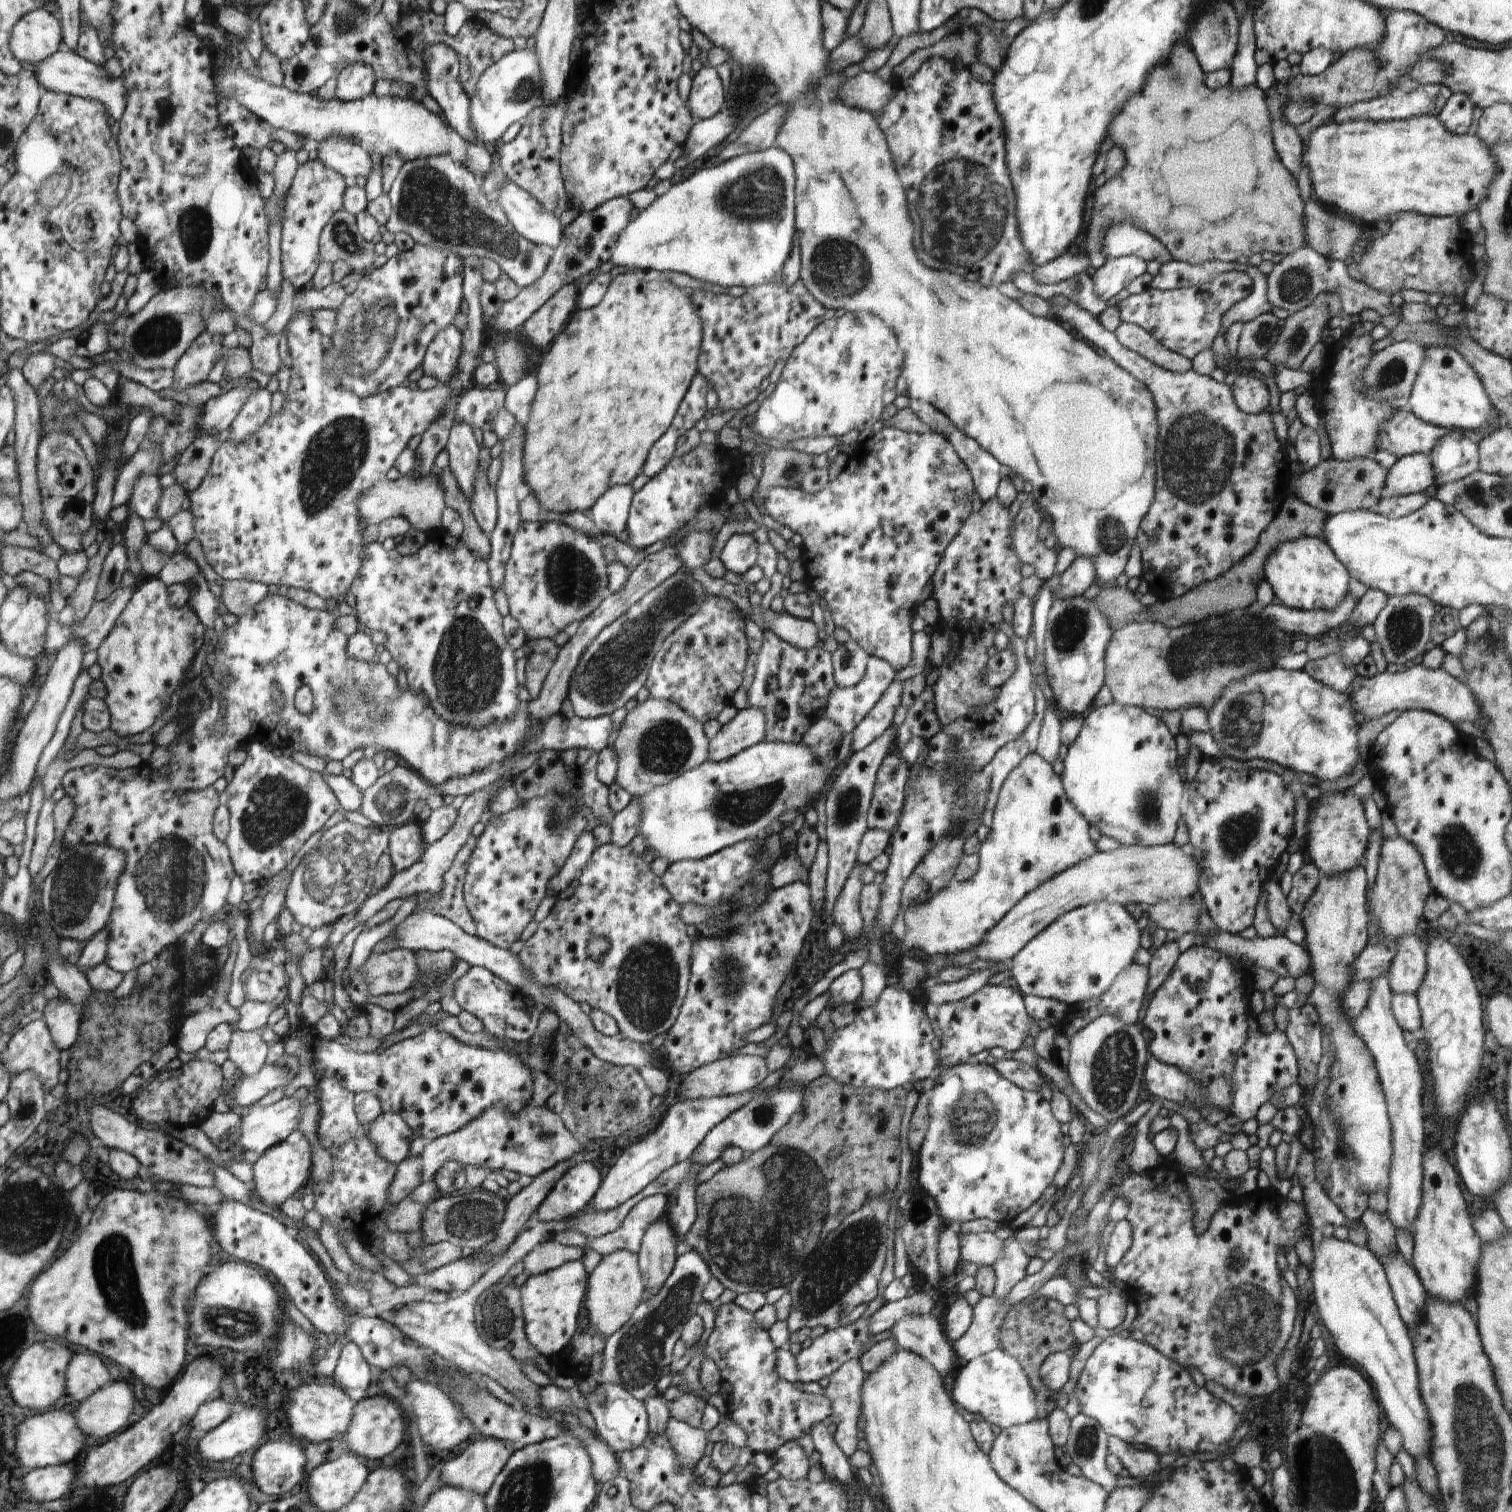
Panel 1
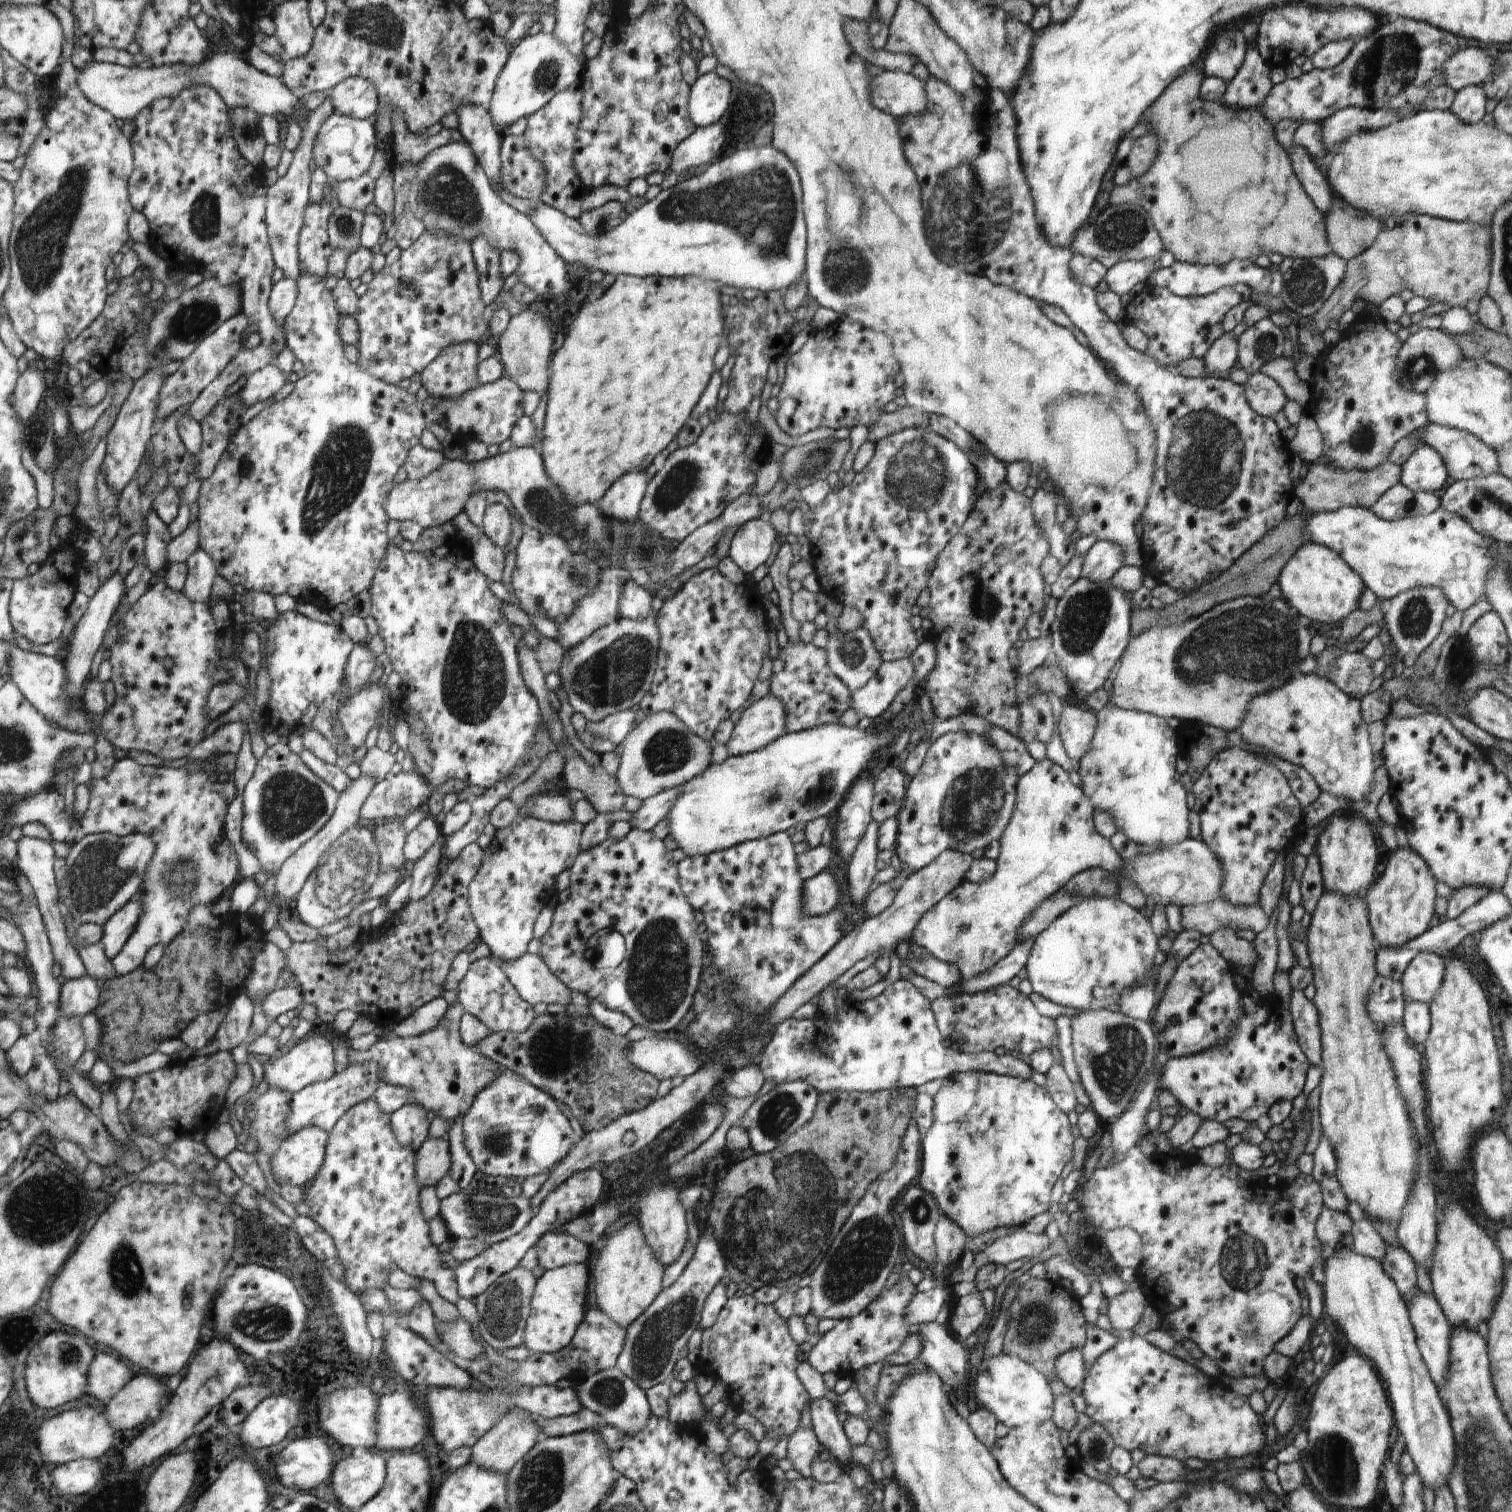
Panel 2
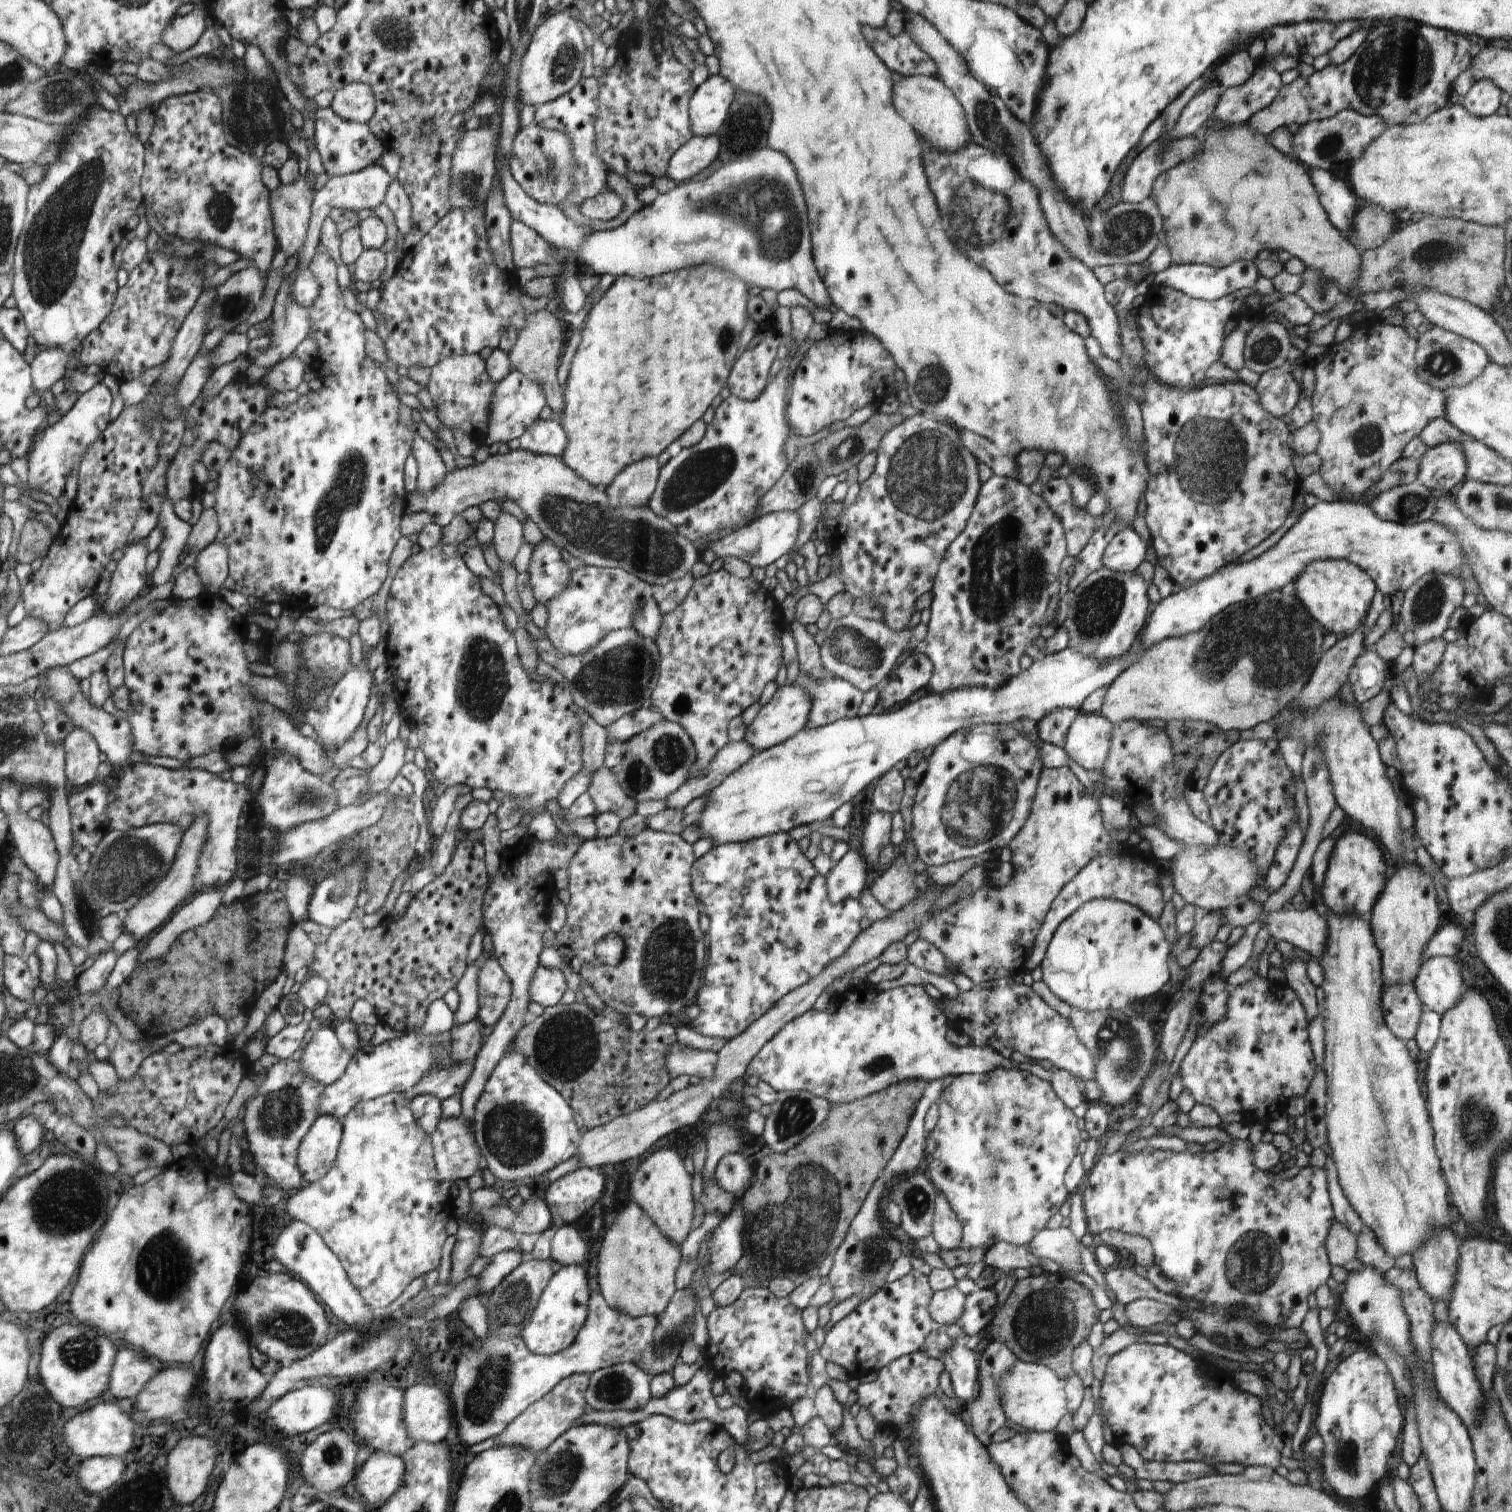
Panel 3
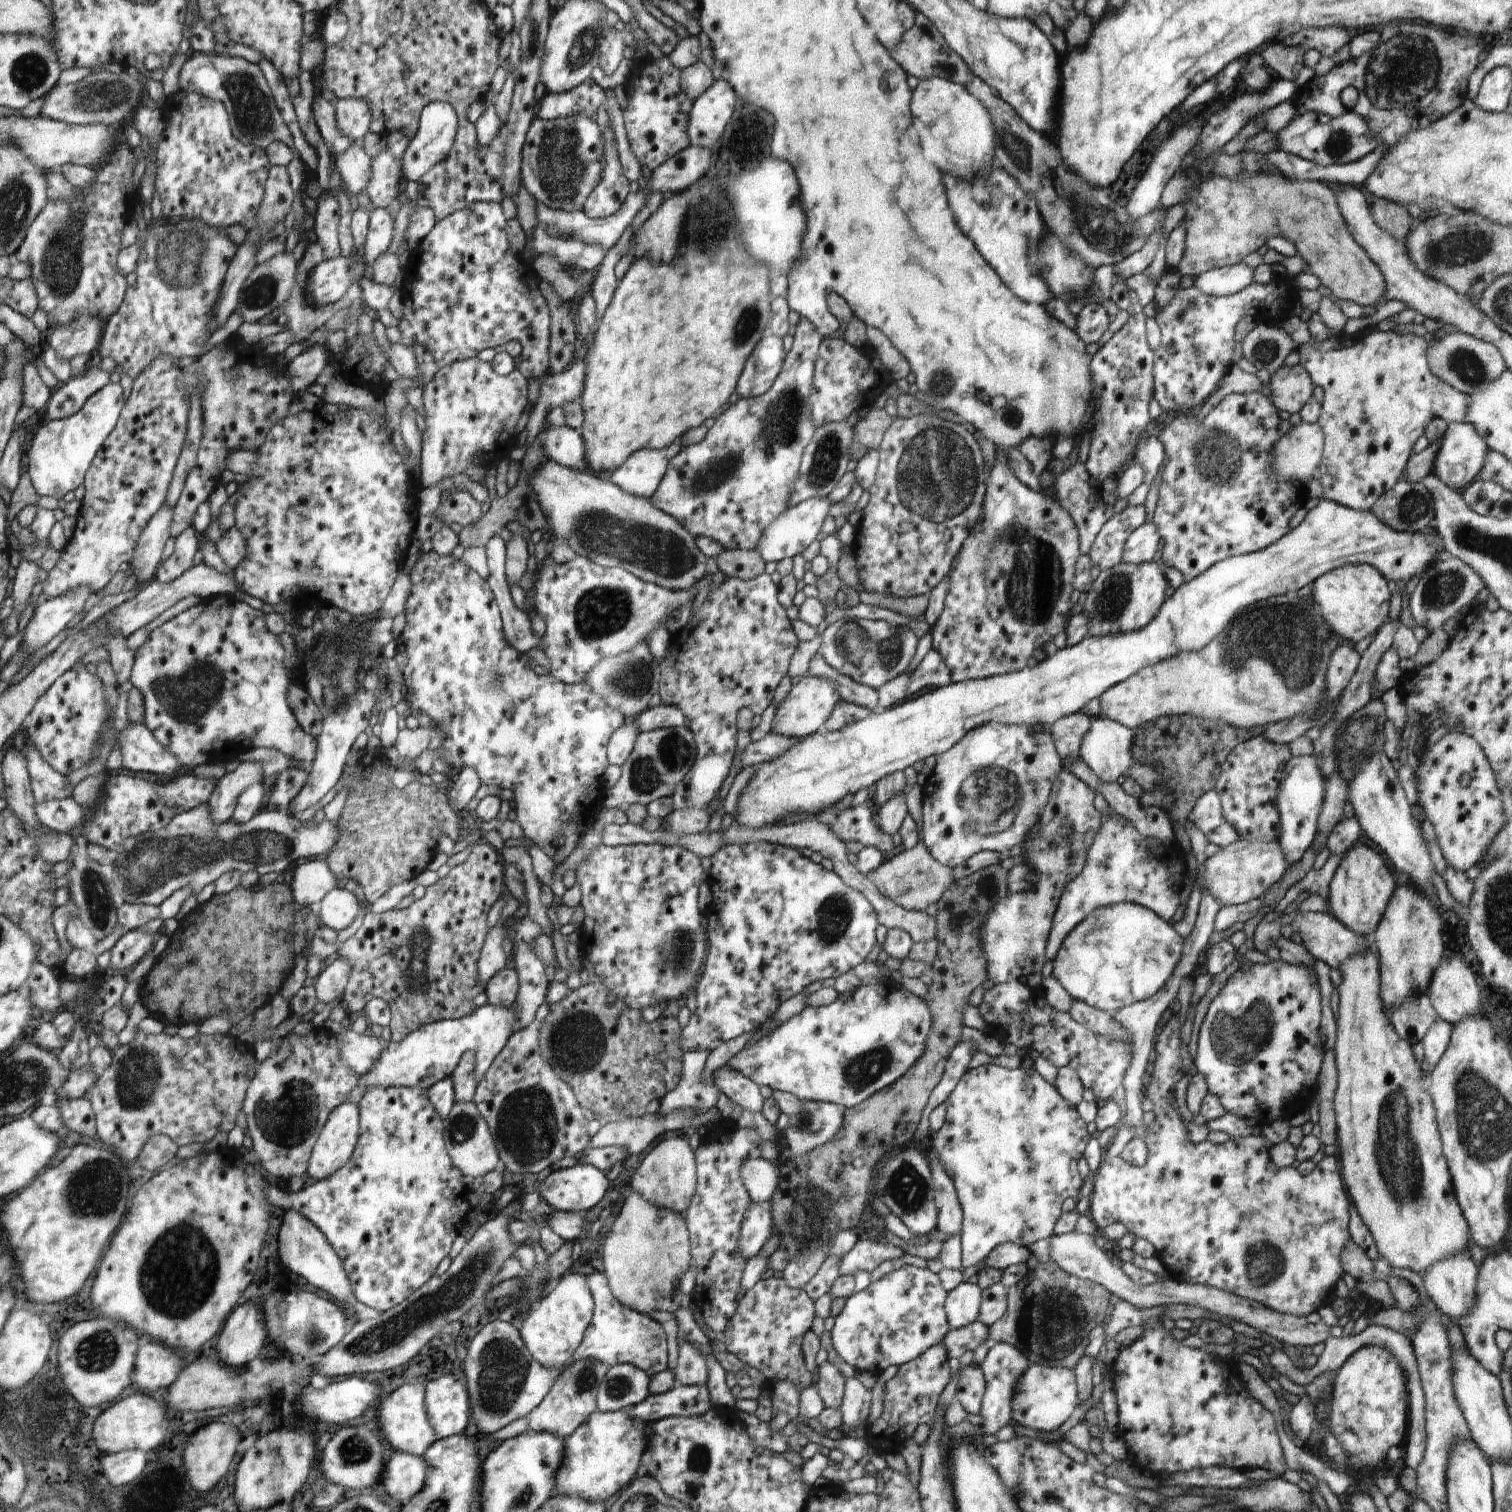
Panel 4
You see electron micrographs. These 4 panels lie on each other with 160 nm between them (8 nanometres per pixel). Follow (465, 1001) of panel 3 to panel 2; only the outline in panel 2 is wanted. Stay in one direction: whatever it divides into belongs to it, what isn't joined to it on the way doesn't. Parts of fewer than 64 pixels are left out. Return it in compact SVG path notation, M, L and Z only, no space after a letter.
M456 1000L448 1007L437 1027L426 1034L415 1037L399 1037L392 1034L388 1039L376 1042L366 1051L355 1050L350 1046L347 1048L347 1064L382 1065L382 1083L410 1089L406 1103L423 1107L427 1112L428 1122L434 1117L446 1119L449 1129L470 1110L480 1091L500 1075L507 1073L490 1058L487 1059L478 1050L463 1043L459 1022L464 1012L462 1005Z

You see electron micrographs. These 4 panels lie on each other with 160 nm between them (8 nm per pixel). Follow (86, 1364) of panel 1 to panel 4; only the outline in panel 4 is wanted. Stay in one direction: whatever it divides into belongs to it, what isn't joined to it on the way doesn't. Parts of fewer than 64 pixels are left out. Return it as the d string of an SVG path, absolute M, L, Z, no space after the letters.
M152 1340L139 1346L135 1362L136 1370L132 1374L134 1386L148 1394L174 1383L184 1364L176 1352Z

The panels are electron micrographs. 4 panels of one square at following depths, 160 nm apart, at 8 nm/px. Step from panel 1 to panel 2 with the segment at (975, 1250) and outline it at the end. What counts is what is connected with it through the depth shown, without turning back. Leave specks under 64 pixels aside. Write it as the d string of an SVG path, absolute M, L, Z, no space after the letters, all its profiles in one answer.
M1016 1228L1011 1233L1002 1235L984 1250L974 1255L974 1263L963 1272L963 1282L975 1281L977 1271L988 1263L997 1265L1014 1262L1024 1256L1033 1257L1042 1252L1052 1243L1049 1242L1046 1233L1030 1234L1022 1228Z

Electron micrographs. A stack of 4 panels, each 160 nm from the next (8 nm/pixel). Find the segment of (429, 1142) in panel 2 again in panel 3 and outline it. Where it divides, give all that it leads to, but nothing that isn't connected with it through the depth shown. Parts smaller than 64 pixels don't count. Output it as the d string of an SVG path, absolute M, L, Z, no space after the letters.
M462 1116L440 1119L429 1136L439 1181L468 1180L484 1167L480 1149L475 1143L472 1125Z

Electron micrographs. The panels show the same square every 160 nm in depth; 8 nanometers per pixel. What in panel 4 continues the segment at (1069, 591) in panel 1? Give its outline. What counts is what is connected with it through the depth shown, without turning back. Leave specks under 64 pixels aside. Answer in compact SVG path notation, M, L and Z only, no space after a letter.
M1154 523L1140 525L1127 538L1120 563L1142 564L1158 560L1162 540Z

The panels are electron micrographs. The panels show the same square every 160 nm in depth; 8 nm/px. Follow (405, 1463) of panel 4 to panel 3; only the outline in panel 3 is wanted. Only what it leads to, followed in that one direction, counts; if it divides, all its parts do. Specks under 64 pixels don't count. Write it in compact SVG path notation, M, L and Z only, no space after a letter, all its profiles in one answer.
M373 1451L355 1480L359 1498L377 1509L402 1488L405 1474L406 1464L402 1456Z

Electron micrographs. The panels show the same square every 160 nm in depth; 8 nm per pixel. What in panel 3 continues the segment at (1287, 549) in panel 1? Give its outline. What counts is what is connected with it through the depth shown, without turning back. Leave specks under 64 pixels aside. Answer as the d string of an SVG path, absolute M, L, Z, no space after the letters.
M1320 559L1308 563L1303 568L1303 573L1298 575L1295 584L1291 585L1290 590L1301 600L1312 618L1321 624L1326 633L1332 634L1350 634L1358 626L1362 625L1370 602L1372 602L1372 597L1378 591L1367 572L1364 572L1353 562L1342 559Z

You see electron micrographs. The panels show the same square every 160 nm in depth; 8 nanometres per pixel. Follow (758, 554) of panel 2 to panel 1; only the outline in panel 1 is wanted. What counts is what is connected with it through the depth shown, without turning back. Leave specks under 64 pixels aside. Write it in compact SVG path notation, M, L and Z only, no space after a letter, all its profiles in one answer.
M752 534L732 535L726 541L719 559L726 570L742 576L755 565L757 544Z

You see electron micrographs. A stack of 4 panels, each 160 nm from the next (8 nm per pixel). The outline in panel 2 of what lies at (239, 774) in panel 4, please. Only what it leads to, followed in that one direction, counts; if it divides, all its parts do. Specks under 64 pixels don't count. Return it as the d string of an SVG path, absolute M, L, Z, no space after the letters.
M131 899L122 910L115 912L108 922L103 924L100 945L109 959L113 959L122 950L135 929L141 912L141 901Z

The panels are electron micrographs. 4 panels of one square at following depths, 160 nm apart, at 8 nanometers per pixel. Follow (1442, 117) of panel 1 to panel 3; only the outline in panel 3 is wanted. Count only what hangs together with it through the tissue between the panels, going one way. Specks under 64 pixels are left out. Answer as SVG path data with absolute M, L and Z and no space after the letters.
M1489 80L1475 81L1460 104L1472 115L1493 115L1500 106L1501 90Z

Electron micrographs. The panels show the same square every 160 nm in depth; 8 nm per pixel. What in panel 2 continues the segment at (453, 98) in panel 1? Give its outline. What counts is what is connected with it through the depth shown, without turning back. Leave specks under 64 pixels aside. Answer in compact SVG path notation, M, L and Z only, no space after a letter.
M463 104L455 113L458 119L457 129L463 136L462 140L470 144L488 176L496 183L497 187L501 188L499 170L502 134L498 133L496 125L483 106Z

